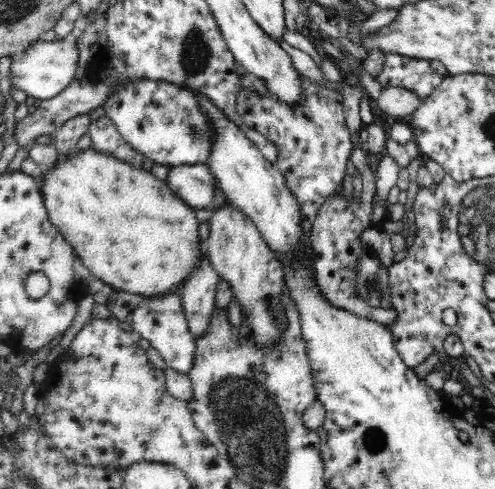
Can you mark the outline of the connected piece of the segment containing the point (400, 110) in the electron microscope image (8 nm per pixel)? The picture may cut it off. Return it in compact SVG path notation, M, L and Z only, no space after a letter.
M396 86L382 91L376 102L382 112L390 114L396 120L407 120L418 108L421 99L414 92Z

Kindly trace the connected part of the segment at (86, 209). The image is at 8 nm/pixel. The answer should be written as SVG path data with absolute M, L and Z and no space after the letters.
M89 147L81 152L59 154L38 182L48 220L70 243L91 276L104 281L107 286L140 295L165 293L183 283L204 249L198 239L199 223L195 210L182 202L165 181L110 153Z

